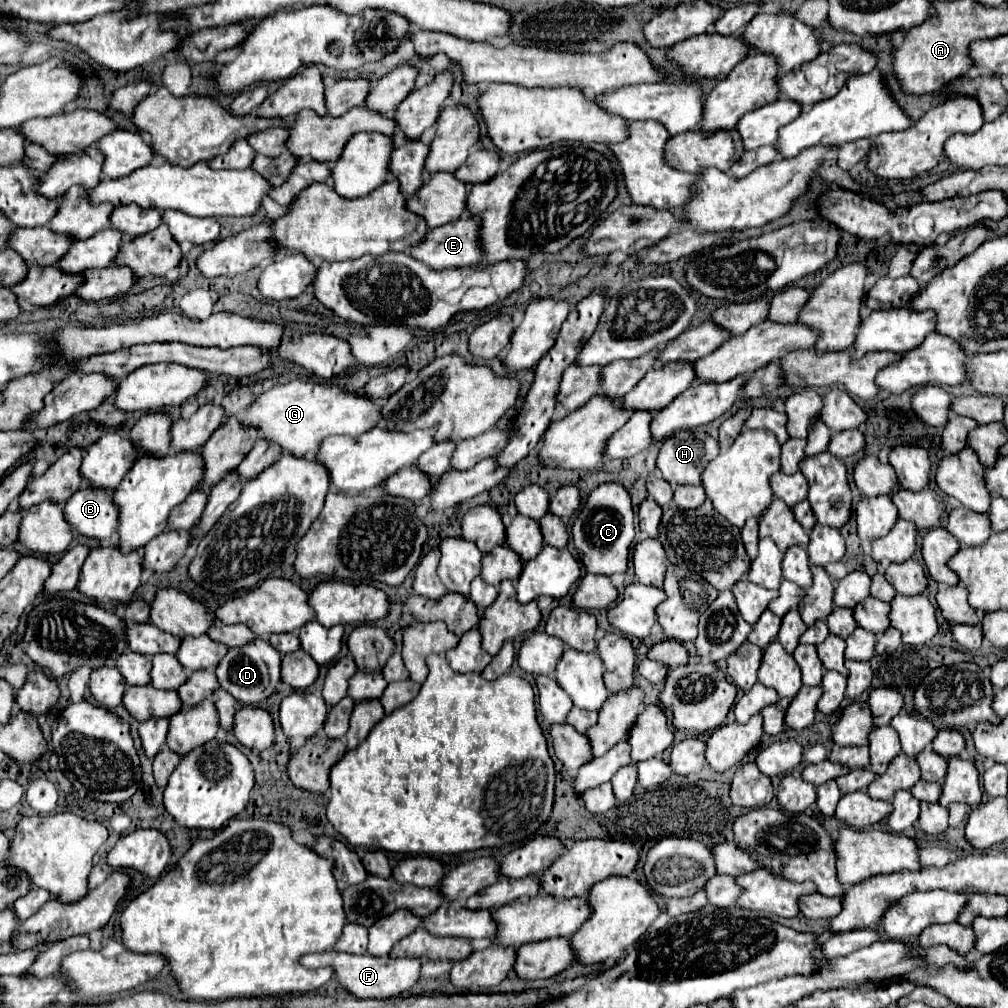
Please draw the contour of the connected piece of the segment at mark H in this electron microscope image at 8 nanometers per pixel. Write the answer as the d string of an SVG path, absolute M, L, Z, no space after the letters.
M677 430L663 440L657 468L671 484L701 484L701 468L719 454L719 444L707 432Z

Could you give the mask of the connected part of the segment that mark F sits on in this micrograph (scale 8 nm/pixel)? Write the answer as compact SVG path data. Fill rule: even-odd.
M327 950L327 952L303 956L301 964L307 968L323 968L323 966L335 968L339 982L357 998L389 1000L409 992L421 978L421 958L391 958L391 956L369 956L369 954L349 954L349 952Z

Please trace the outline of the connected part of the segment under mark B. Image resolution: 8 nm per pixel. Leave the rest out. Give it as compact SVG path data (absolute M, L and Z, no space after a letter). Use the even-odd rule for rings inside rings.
M79 488L65 504L65 516L77 534L107 540L117 532L119 510L105 488Z

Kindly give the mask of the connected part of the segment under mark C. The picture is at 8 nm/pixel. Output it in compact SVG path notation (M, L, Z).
M603 482L595 486L577 510L571 534L573 534L573 544L587 572L605 574L605 576L611 576L615 572L623 574L627 570L629 546L635 536L629 492L617 482Z

